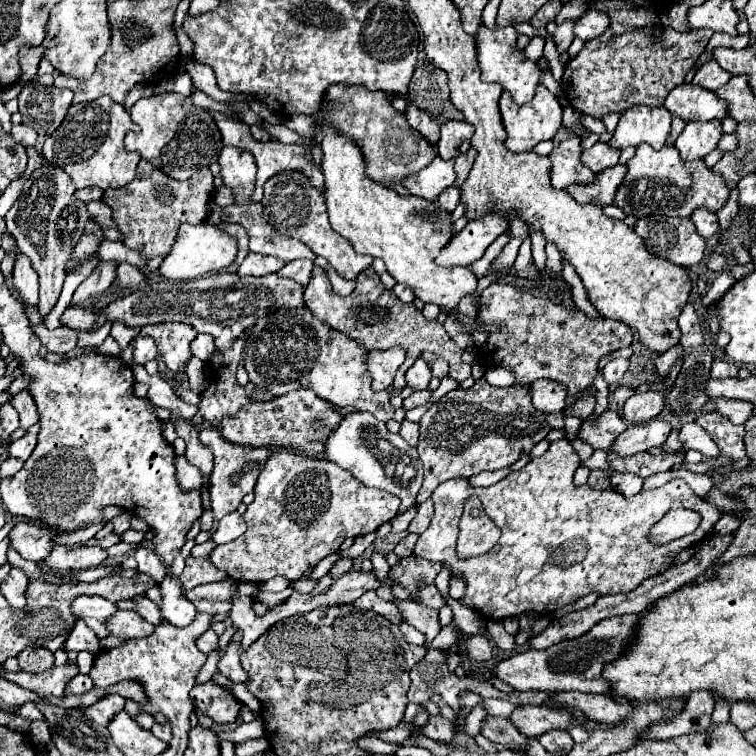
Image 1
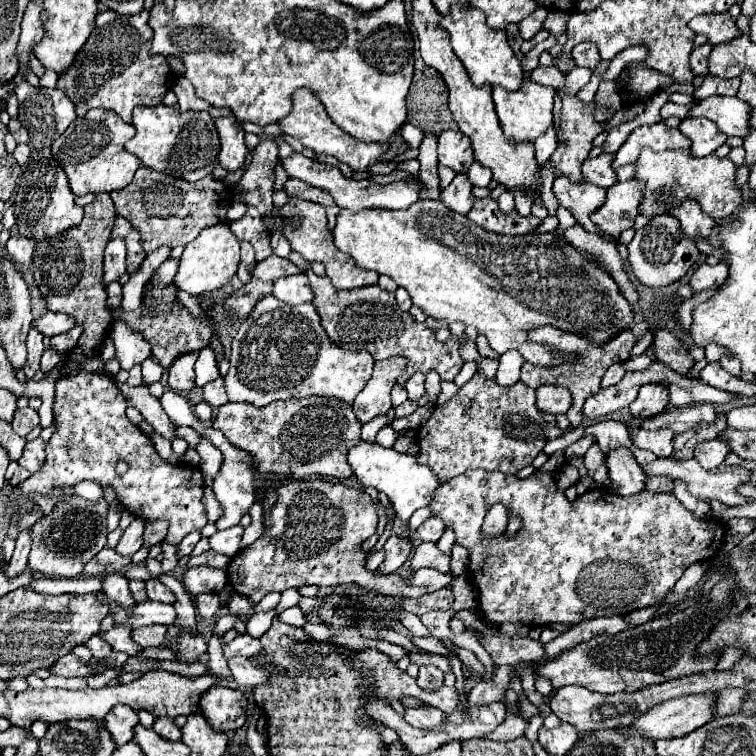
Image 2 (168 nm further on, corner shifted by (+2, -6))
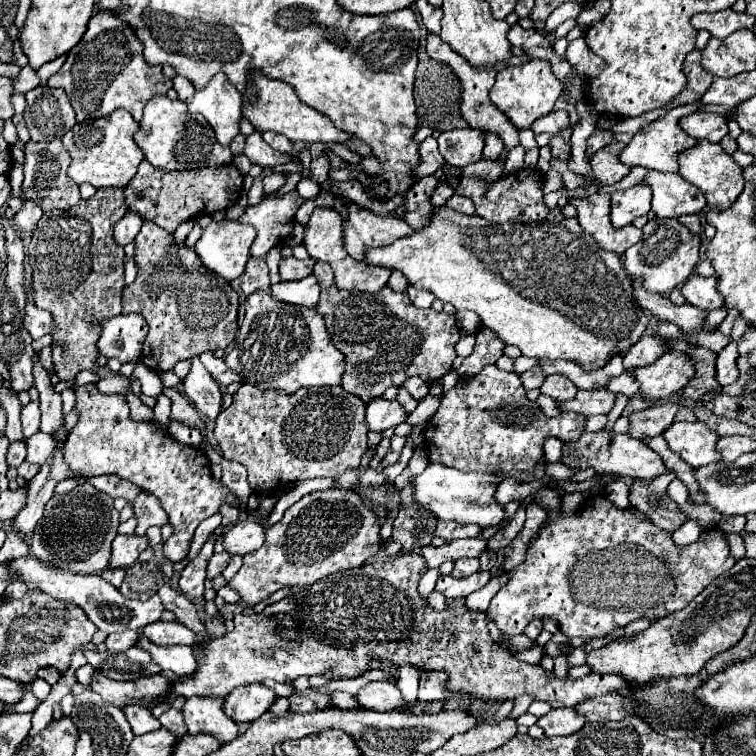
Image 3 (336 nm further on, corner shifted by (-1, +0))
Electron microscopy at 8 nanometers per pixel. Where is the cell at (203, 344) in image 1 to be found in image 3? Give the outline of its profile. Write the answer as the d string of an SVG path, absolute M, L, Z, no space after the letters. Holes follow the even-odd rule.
M203 353L199 359L201 359L201 363L205 365L205 369L211 373L211 377L213 377L217 383L221 383L221 385L229 385L229 383L233 383L233 381L243 383L241 377L239 377L235 371L231 371L231 369L225 365L223 359L217 359L213 353Z

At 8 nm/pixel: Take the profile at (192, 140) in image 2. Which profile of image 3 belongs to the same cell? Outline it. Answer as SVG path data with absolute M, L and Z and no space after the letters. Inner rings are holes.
M153 97L143 111L143 119L135 133L135 143L143 149L145 159L163 171L187 171L215 167L231 163L233 155L227 147L221 147L215 133L203 115L191 115L181 99L171 101L169 97Z

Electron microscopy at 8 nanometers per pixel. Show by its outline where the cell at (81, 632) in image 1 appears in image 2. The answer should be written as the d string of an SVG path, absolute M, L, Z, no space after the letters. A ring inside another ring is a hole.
M94 635L90 641L86 641L86 647L90 647L94 657L98 657L98 659L104 659L112 651L112 647L102 637L98 637L98 635Z

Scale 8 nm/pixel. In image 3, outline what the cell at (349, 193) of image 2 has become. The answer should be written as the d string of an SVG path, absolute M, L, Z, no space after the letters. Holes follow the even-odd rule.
M259 131L247 137L245 155L251 159L251 163L257 163L257 165L261 165L261 167L277 167L277 165L285 165L285 163L293 161L293 155L283 155L281 151L271 149L271 147L261 139L261 133L259 133Z

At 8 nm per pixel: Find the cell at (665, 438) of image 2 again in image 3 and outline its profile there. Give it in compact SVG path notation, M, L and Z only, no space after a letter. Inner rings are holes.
M675 421L665 429L663 437L669 449L691 467L701 467L721 459L721 455L715 451L715 443L719 437L701 421Z

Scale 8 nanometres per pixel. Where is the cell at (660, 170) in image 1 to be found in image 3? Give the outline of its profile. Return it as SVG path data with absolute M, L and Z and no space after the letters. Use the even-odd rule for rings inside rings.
M699 141L695 147L679 153L679 171L685 181L695 185L707 199L709 207L715 209L727 209L735 203L735 199L741 195L745 187L743 169L733 161L731 155L727 155L721 145L713 145L709 141Z

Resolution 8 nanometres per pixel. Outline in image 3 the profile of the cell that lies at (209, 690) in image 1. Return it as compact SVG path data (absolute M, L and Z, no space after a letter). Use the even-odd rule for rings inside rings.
M251 683L247 687L235 687L223 697L223 711L237 725L251 723L259 719L275 701L275 691L267 689L263 683Z

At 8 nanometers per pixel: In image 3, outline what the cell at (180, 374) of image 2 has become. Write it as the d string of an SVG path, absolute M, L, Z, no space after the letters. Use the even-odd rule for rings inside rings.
M199 357L191 359L191 371L183 379L183 391L197 411L209 419L215 419L221 411L221 391L211 379L207 369L201 365Z

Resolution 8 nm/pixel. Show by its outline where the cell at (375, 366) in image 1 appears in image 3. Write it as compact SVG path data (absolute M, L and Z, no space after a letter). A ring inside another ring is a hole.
M385 397L371 399L371 403L367 403L365 409L365 423L369 431L377 431L377 433L389 427L397 427L399 423L405 421L405 417L407 417L405 409L399 407L395 399L387 401Z

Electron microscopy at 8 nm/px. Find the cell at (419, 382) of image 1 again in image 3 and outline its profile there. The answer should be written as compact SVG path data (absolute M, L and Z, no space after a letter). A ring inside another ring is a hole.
M413 375L411 379L407 379L407 383L403 383L403 387L405 387L417 401L421 401L421 399L429 393L429 385L427 385L419 375Z

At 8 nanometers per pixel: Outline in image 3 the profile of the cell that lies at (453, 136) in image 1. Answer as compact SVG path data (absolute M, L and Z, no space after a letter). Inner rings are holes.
M471 127L451 129L437 137L439 151L443 159L453 167L465 167L481 159L483 151L483 133Z

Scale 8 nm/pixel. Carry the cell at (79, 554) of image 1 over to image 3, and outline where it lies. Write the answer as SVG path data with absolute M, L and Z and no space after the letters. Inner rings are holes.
M117 535L113 541L113 549L111 549L111 559L109 559L109 567L131 567L139 553L143 549L147 549L149 541L147 537L139 537L139 535Z

